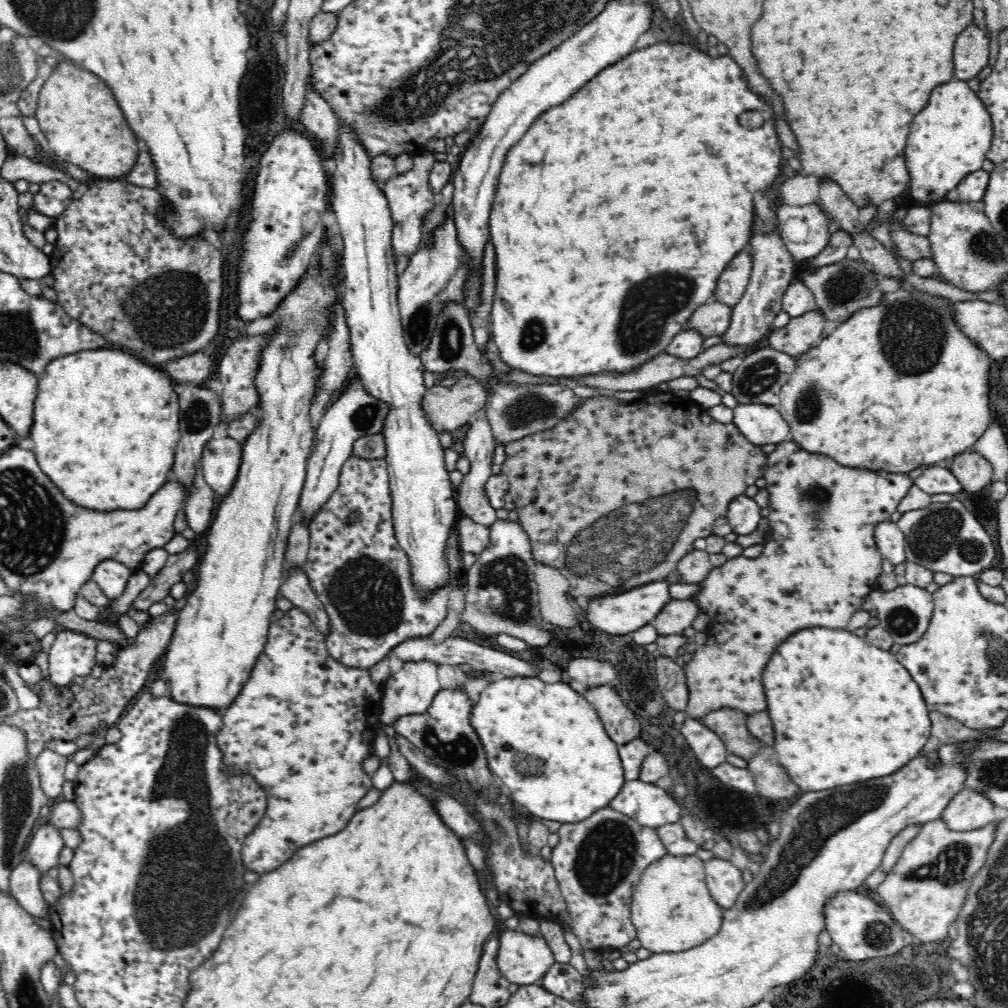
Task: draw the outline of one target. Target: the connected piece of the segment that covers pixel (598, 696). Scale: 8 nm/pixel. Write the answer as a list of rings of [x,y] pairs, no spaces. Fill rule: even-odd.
[[[611,684],[588,687],[583,696],[596,710],[612,740],[623,745],[640,736],[640,724]]]

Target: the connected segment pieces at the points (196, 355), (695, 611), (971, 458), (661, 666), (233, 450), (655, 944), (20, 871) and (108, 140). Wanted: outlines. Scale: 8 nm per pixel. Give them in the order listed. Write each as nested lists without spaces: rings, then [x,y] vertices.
[[[200,350],[184,355],[184,358],[166,362],[160,368],[166,370],[168,376],[172,376],[178,382],[197,384],[204,382],[206,379],[211,379],[211,374],[214,370],[214,360],[206,352]]]
[[[672,599],[665,608],[651,621],[660,635],[680,635],[688,628],[699,614],[699,609],[691,600]]]
[[[973,450],[962,452],[958,458],[954,458],[950,471],[961,484],[961,488],[972,494],[985,490],[994,481],[991,462]]]
[[[656,654],[656,680],[668,706],[674,711],[683,712],[687,707],[689,690],[686,686],[685,672],[676,658]]]
[[[233,438],[210,440],[200,462],[204,479],[217,496],[228,496],[236,484],[242,462],[241,445]]]
[[[697,855],[672,856],[649,864],[632,896],[632,923],[641,946],[653,954],[684,952],[704,944],[722,928],[724,909],[712,897],[702,860]]]
[[[22,860],[10,874],[9,890],[33,917],[50,921],[51,905],[45,901],[40,888],[44,873],[31,860]]]
[[[69,61],[59,63],[57,69],[49,79],[44,81],[40,89],[36,118],[40,129],[48,139],[49,148],[54,151],[62,161],[76,165],[85,170],[90,176],[104,179],[122,179],[131,174],[138,163],[138,136],[126,120],[122,108],[118,108],[114,94],[110,88],[100,80],[100,77],[85,69],[76,68]]]

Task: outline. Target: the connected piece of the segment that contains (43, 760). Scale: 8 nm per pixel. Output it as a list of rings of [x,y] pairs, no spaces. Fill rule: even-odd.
[[[54,749],[44,750],[40,756],[36,757],[36,765],[40,771],[40,781],[42,789],[50,798],[56,797],[61,793],[64,770],[68,764],[69,757],[58,754]]]

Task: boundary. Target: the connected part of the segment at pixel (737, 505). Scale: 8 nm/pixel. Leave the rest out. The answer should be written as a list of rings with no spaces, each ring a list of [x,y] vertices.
[[[744,494],[735,496],[728,506],[727,519],[732,530],[736,534],[749,535],[758,528],[758,522],[762,520],[760,506],[756,501]]]

